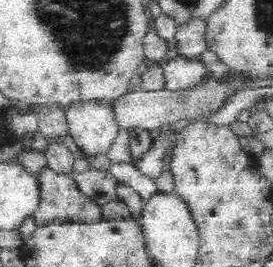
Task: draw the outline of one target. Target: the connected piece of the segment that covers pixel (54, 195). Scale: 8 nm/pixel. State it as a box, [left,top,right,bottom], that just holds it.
[34,166,103,225]

